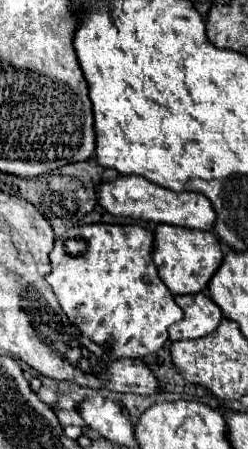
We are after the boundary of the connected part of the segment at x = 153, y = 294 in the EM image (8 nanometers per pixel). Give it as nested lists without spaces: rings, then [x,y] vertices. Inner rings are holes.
[[[94,223],[94,225],[82,225],[70,229],[62,239],[54,243],[54,249],[50,253],[52,273],[46,277],[48,285],[52,287],[54,295],[58,297],[64,313],[70,321],[74,321],[86,337],[94,339],[96,343],[108,343],[112,349],[112,357],[130,357],[130,359],[144,359],[150,353],[156,353],[166,341],[168,341],[168,327],[184,317],[182,309],[174,303],[174,295],[168,291],[168,287],[160,281],[154,259],[154,235],[152,231],[144,229],[137,224],[108,224]],[[68,237],[80,247],[76,251],[70,251]]]

